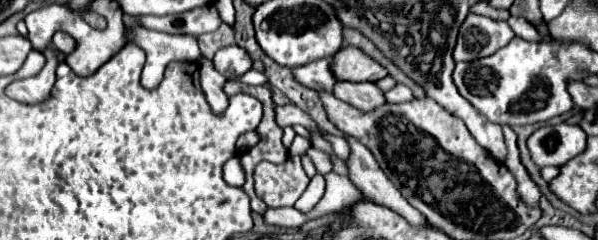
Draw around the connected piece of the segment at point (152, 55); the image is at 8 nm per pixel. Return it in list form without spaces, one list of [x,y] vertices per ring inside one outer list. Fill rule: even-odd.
[[[135,27],[125,31],[125,37],[135,37],[135,41],[139,41],[139,47],[143,47],[143,51],[147,53],[145,68],[141,75],[141,84],[146,89],[154,89],[161,83],[167,63],[195,63],[201,59],[197,35],[169,35],[145,27]]]

